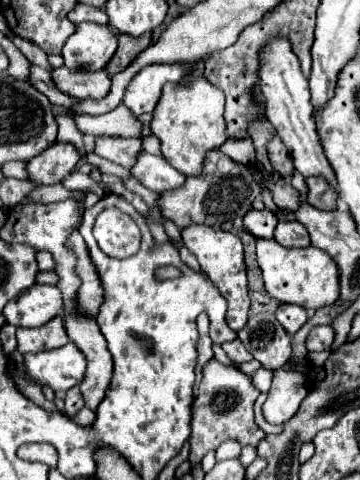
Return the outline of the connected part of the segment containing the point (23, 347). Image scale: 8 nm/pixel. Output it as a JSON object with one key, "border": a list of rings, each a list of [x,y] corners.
{"border":[[[56,316],[42,328],[18,328],[16,332],[18,338],[18,352],[44,352],[44,350],[54,350],[64,346],[70,338],[64,328],[64,320]]]}

